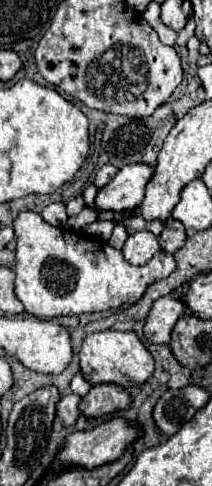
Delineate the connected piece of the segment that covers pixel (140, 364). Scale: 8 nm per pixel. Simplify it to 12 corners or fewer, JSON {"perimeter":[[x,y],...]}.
{"perimeter":[[134,332],[88,334],[80,372],[90,384],[144,384],[154,360]]}

